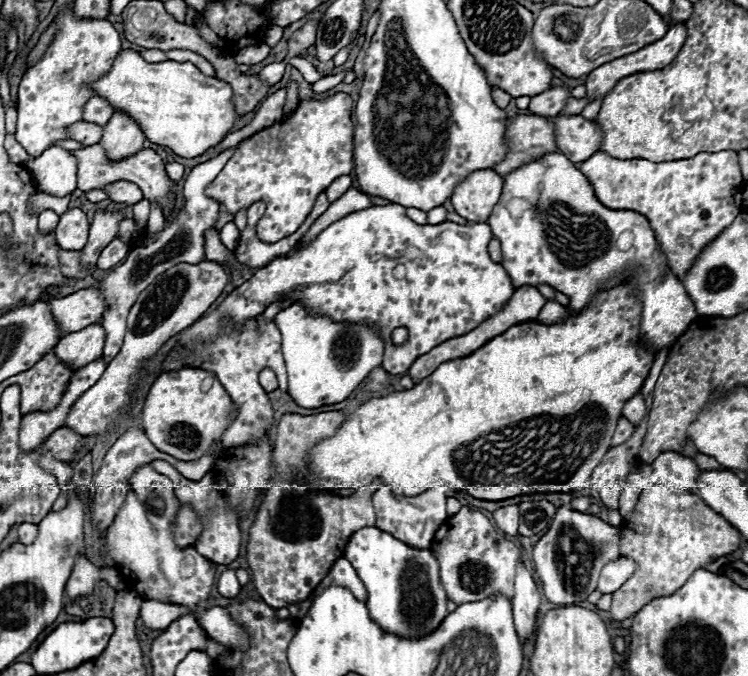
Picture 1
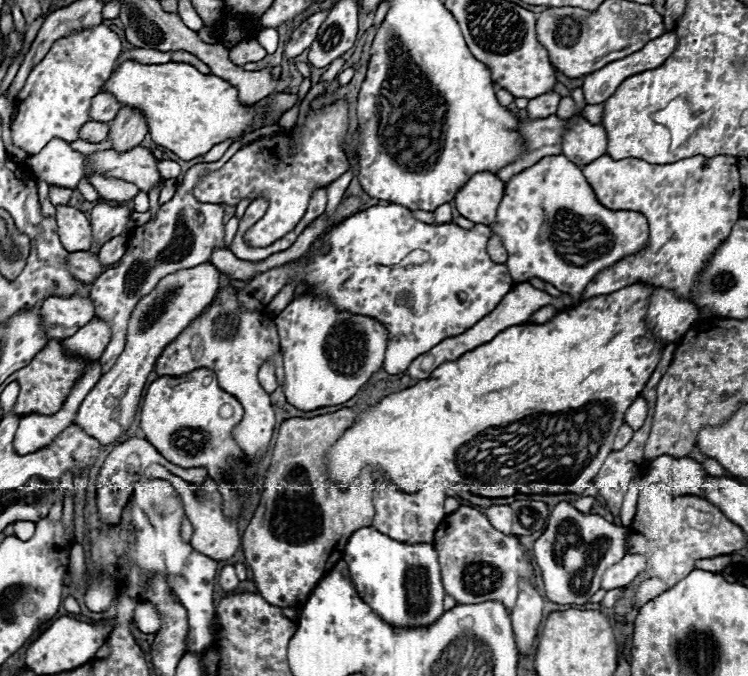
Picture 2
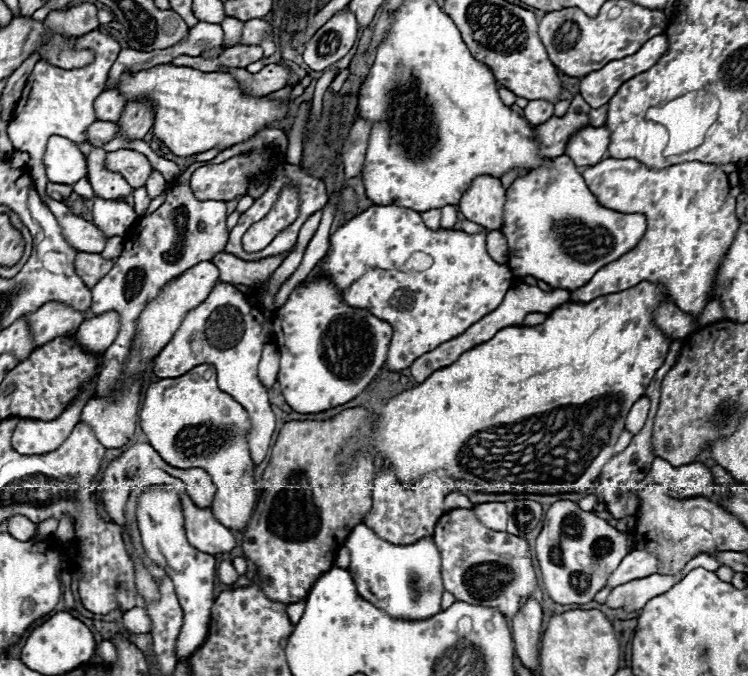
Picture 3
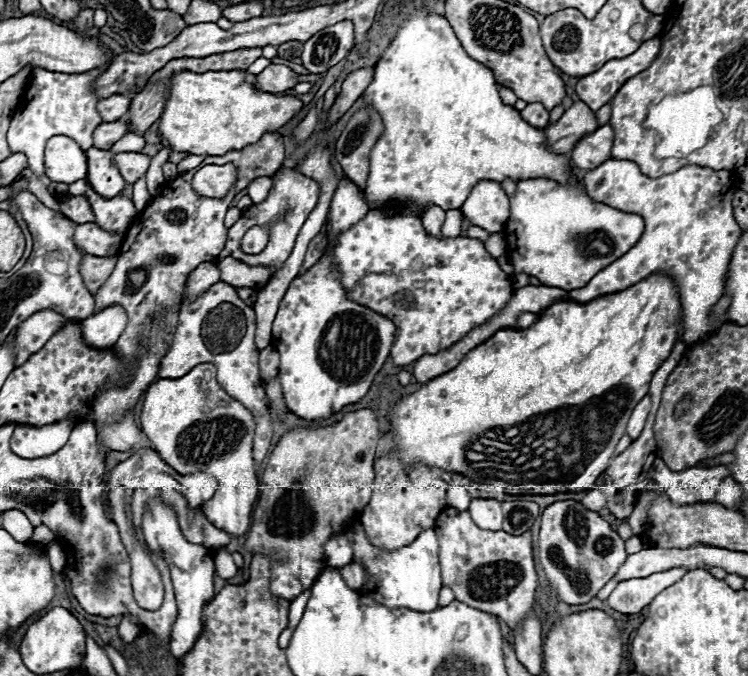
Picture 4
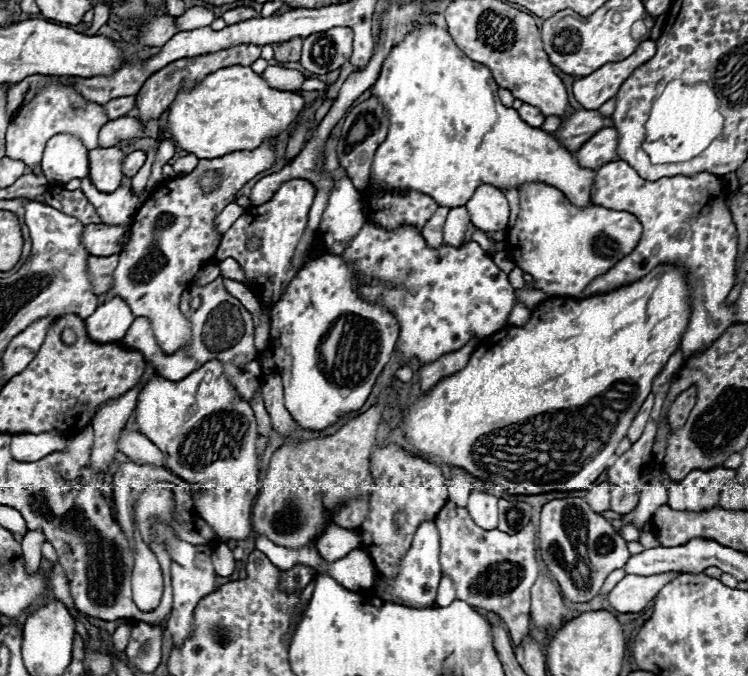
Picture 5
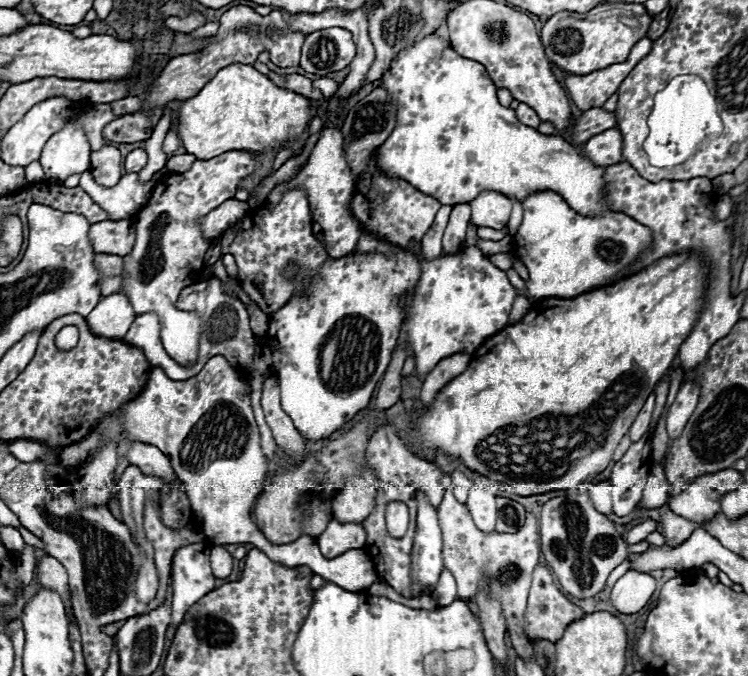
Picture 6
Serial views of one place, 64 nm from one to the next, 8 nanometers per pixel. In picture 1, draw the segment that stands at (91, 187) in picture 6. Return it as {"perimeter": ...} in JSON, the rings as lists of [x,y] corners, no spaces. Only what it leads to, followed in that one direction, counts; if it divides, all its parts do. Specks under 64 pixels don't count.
{"perimeter":[[[98,210],[94,214],[94,220],[90,224],[90,238],[86,248],[82,250],[82,264],[94,264],[102,252],[102,248],[114,240],[118,234],[118,226],[124,220],[122,210],[108,212],[108,210]]]}

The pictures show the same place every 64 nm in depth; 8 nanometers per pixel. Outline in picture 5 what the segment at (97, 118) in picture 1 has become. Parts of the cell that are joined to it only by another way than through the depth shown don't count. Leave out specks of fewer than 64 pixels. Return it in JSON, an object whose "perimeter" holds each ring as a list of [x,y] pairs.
{"perimeter":[[[124,96],[122,100],[110,100],[110,104],[104,104],[104,110],[106,110],[108,118],[114,120],[114,118],[130,114],[134,110],[134,106],[136,106],[136,98],[134,96]]]}

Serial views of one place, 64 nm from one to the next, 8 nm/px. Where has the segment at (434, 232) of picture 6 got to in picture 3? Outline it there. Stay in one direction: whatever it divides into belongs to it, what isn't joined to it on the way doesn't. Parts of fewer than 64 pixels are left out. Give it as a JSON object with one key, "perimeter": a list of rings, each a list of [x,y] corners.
{"perimeter":[[[432,208],[432,210],[426,210],[422,214],[422,220],[430,230],[438,230],[440,228],[440,216],[442,216],[442,212],[438,208]]]}

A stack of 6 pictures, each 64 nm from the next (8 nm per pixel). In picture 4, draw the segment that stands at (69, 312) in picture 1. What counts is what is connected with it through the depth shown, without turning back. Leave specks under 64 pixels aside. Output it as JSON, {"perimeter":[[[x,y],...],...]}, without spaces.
{"perimeter":[[[54,310],[36,312],[34,316],[30,316],[30,320],[26,320],[26,324],[22,324],[22,328],[18,328],[14,334],[14,368],[22,366],[32,354],[36,354],[44,346],[44,342],[48,342],[48,338],[68,320],[72,318],[56,314]]]}

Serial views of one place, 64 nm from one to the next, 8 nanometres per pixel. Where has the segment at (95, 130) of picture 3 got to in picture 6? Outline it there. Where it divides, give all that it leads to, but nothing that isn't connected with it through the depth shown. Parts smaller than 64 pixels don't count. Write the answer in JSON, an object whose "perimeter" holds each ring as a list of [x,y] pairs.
{"perimeter":[[[136,112],[136,114],[126,114],[114,118],[106,128],[104,128],[104,140],[110,142],[140,142],[148,140],[152,136],[152,122],[150,116]]]}

